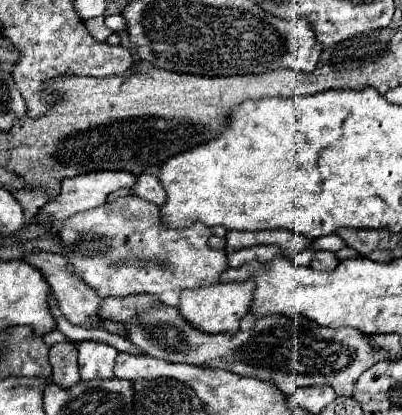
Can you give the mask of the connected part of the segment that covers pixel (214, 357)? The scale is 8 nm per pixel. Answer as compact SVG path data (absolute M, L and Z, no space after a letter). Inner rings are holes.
M160 305L140 315L134 323L126 325L126 329L126 337L150 357L170 363L206 365L208 369L214 367L236 375L256 377L260 381L274 383L286 395L294 393L298 387L322 383L332 385L336 393L352 395L352 383L370 365L386 359L384 351L376 351L366 345L366 339L358 329L322 327L308 317L286 317L284 313L258 317L248 311L240 321L238 333L210 335L194 329L176 307Z

